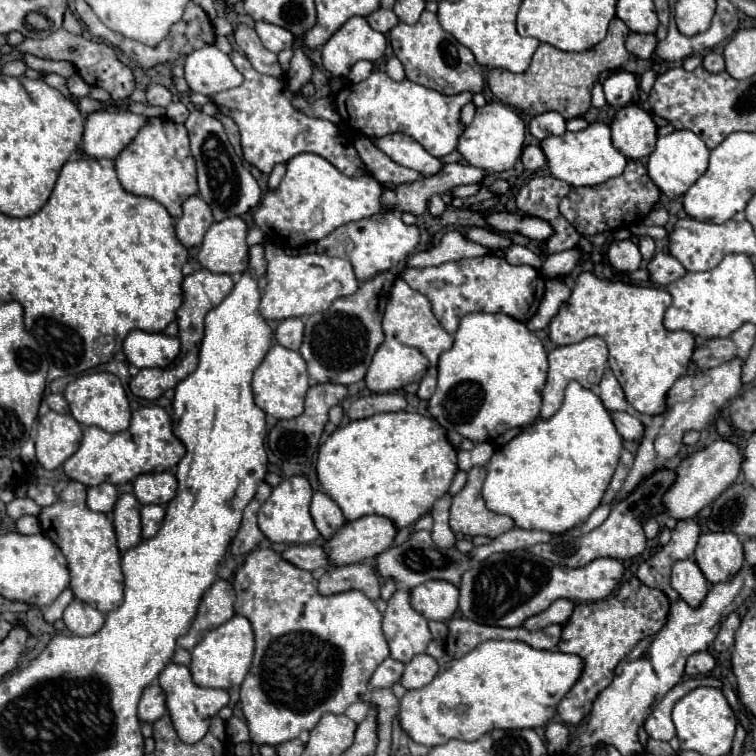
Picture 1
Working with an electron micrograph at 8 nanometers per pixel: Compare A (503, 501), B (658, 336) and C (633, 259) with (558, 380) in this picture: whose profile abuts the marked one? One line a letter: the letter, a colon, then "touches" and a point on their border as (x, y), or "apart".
A: touches (563, 396)
B: touches (587, 337)
C: apart

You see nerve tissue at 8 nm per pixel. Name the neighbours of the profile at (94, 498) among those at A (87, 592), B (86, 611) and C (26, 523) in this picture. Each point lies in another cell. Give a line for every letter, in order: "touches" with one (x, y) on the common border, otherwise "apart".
A: touches (90, 508)
B: apart
C: apart

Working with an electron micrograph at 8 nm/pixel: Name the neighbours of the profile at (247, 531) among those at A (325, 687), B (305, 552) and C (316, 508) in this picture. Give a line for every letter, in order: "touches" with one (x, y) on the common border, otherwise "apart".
A: touches (252, 550)
B: apart
C: apart

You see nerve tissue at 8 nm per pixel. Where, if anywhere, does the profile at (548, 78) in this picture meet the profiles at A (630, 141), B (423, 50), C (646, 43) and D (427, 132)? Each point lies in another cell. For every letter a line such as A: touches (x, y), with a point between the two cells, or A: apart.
A: apart
B: touches (485, 80)
C: touches (625, 44)
D: apart

